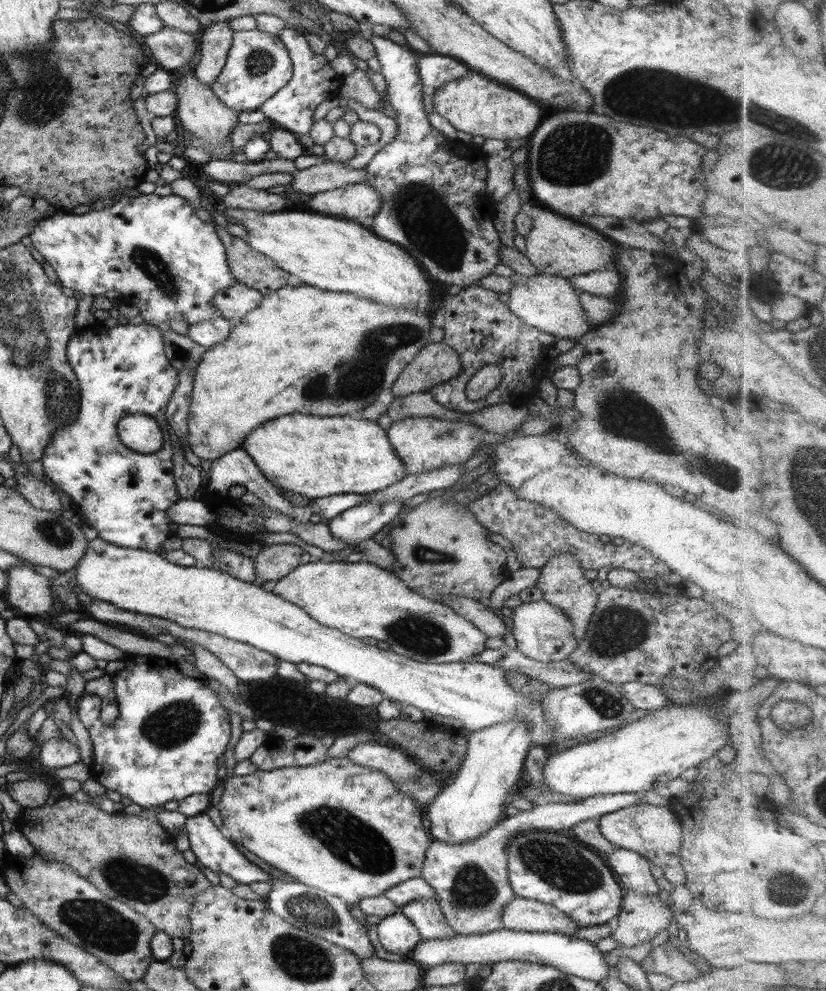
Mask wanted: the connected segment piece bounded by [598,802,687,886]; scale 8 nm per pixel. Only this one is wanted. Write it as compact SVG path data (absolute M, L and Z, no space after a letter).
M642 802L601 816L598 819L598 826L604 838L607 838L616 848L641 854L654 865L661 866L665 872L664 877L671 881L673 886L682 886L687 883L687 874L684 874L679 857L683 826L679 817L676 816L676 813L668 806Z

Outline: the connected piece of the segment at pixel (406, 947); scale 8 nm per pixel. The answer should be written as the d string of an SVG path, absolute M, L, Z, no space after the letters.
M402 911L380 919L375 927L383 950L404 958L410 956L414 946L421 940L416 926Z

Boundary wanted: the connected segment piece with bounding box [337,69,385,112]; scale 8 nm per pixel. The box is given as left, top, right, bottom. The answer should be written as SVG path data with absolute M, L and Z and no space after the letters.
M356 69L349 75L345 75L344 82L337 95L340 99L347 98L347 100L350 100L350 98L354 98L370 112L372 110L380 112L383 109L382 107L385 106L379 92L374 88L374 84L361 69Z

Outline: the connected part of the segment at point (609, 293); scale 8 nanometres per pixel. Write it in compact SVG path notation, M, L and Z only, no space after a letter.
M614 266L596 272L578 274L569 279L580 291L611 298L619 294L623 283L621 274Z

